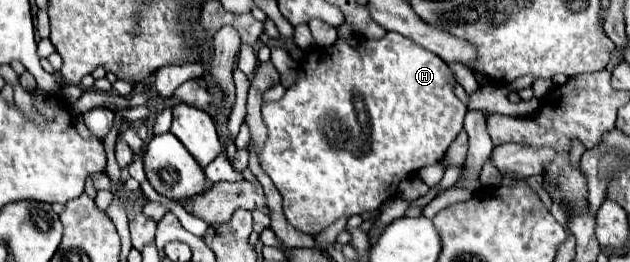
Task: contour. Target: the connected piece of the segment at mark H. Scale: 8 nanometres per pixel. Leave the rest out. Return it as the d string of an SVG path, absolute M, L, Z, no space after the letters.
M387 33L379 41L363 39L363 37L355 35L351 39L337 39L337 43L333 47L327 47L327 49L313 47L313 49L305 51L305 55L299 63L297 83L287 89L283 99L263 105L263 121L267 125L269 135L267 135L265 145L259 151L259 163L261 163L261 169L271 177L271 181L275 183L275 187L279 189L279 193L283 197L283 211L285 211L287 221L295 229L313 235L315 231L325 229L327 225L331 225L333 221L337 221L343 215L377 211L383 205L383 201L391 197L395 185L401 183L407 175L411 175L423 167L429 167L433 163L439 163L443 159L445 151L449 149L449 145L455 141L455 137L463 129L463 117L467 113L467 107L455 97L451 83L453 83L453 75L451 75L445 61L441 61L435 53L421 49L411 39L407 39L399 33Z

